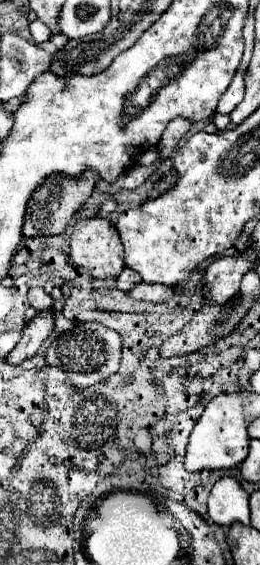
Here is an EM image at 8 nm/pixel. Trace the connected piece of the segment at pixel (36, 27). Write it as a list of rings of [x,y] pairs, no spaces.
[[[35,19],[35,21],[31,23],[31,35],[33,35],[35,43],[45,43],[53,33],[49,31],[49,27],[47,27],[43,21]]]

